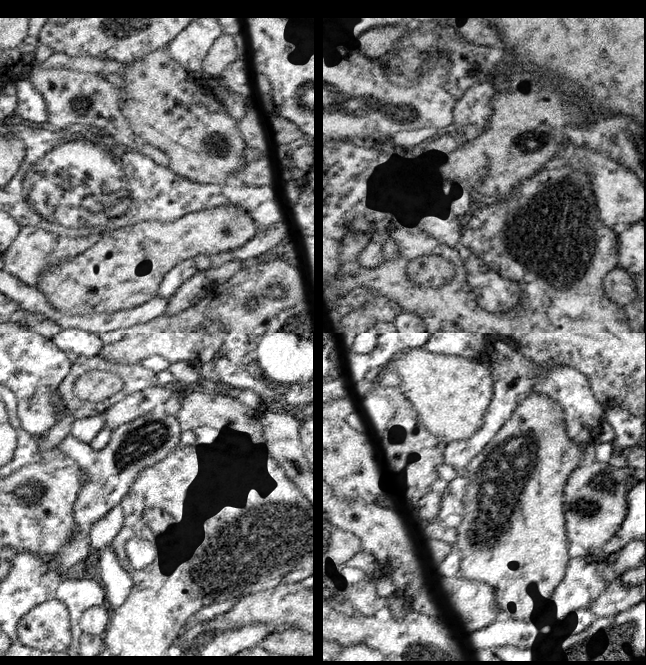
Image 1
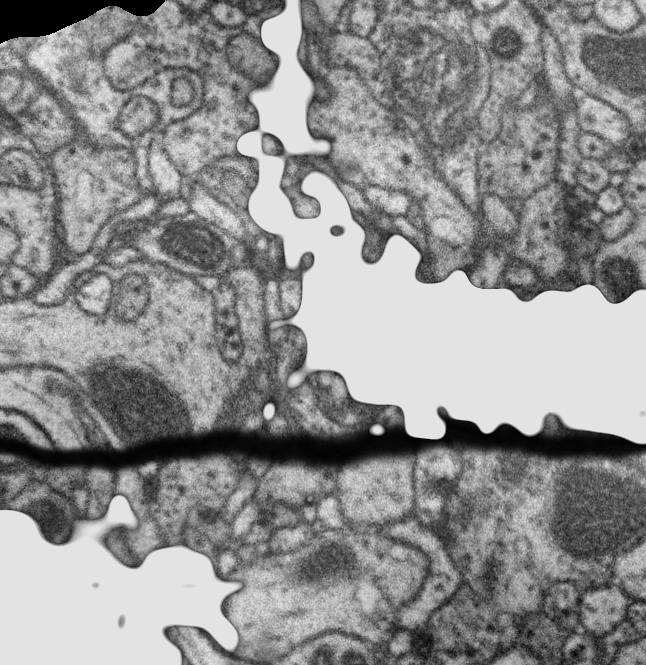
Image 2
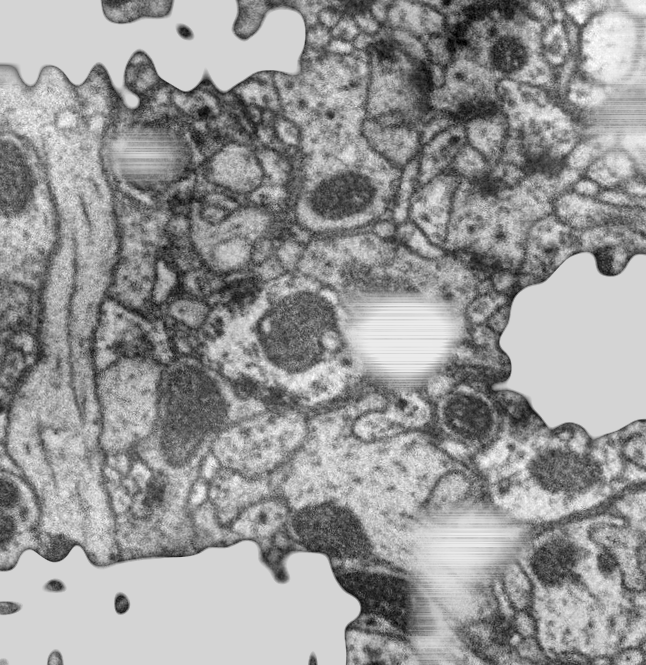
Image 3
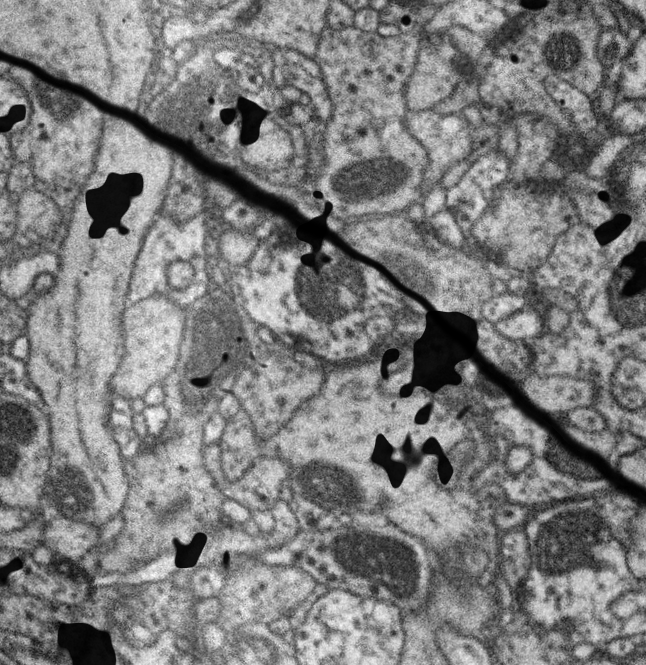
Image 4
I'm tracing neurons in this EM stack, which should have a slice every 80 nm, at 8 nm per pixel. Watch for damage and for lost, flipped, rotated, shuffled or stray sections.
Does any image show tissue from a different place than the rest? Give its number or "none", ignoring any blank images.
none

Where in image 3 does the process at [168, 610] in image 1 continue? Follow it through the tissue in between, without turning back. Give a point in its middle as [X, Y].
[343, 496]

